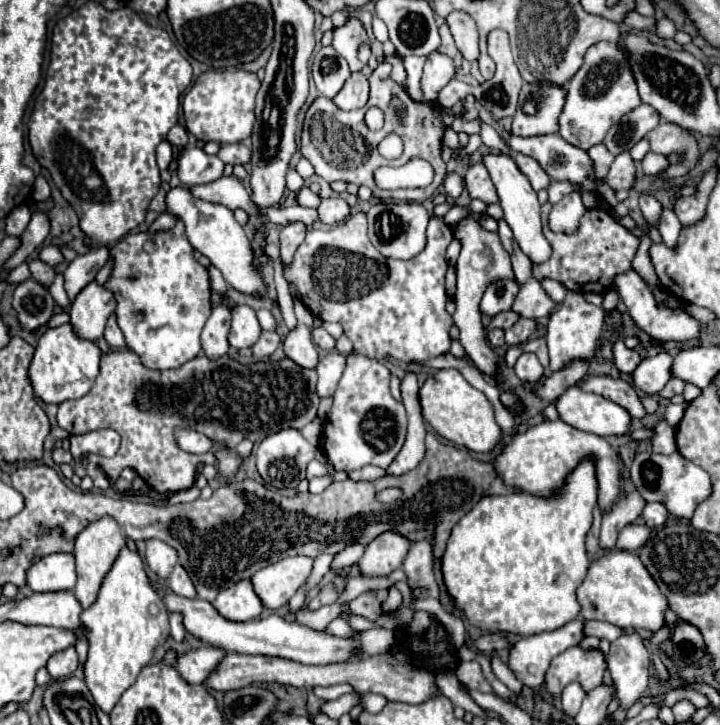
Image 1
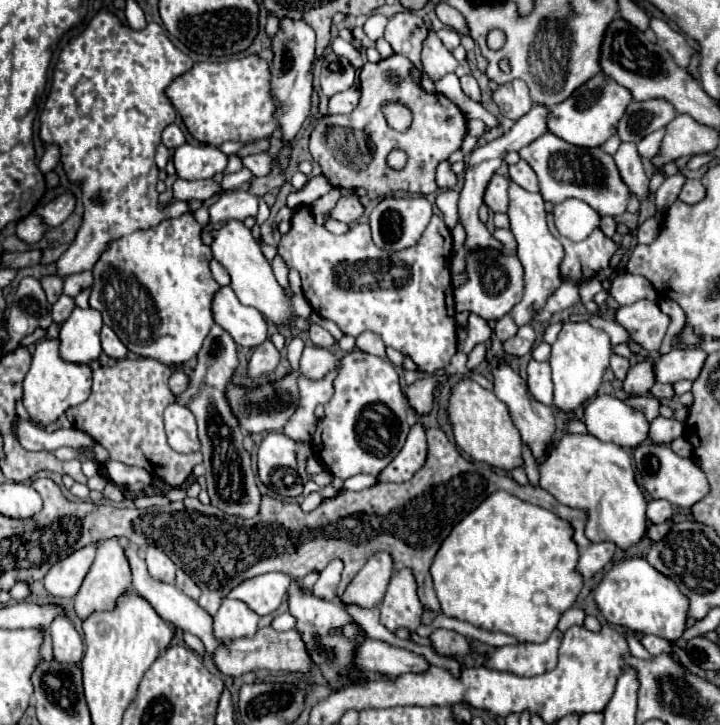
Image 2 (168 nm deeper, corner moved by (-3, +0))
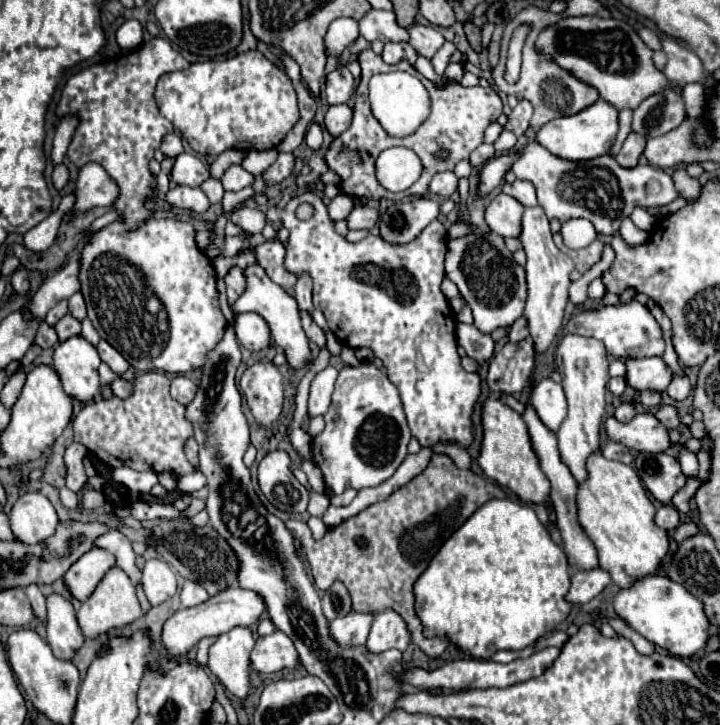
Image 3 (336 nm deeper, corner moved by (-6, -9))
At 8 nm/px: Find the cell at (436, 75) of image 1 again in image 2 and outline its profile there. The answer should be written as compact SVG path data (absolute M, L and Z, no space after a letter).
M429 30L427 40L423 42L423 52L421 52L421 64L423 72L431 82L437 82L445 74L454 73L459 62L455 56L443 46L443 42L437 38L433 30Z

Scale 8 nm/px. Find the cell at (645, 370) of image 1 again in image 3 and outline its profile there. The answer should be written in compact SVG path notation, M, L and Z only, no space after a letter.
M632 401L622 403L622 405L614 411L614 417L616 417L620 423L628 423L628 421L632 421L632 417L634 417L634 415L636 415L636 409L634 409Z

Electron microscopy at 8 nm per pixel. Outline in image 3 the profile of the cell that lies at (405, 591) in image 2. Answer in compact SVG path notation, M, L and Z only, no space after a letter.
M384 611L376 615L366 641L366 649L370 653L378 655L388 649L406 651L408 643L410 643L410 633L406 629L406 623L396 611Z

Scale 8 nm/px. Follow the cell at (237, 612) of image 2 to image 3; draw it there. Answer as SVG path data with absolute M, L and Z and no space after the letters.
M234 627L220 635L210 647L210 671L220 683L240 701L244 701L252 689L250 683L250 651L254 649L254 637L246 627Z

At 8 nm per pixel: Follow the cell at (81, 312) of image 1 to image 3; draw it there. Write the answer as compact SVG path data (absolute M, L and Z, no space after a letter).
M70 337L54 351L54 371L64 391L80 403L88 403L100 395L98 351L84 337Z

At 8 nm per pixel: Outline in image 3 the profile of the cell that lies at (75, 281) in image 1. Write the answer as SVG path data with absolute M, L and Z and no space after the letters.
M74 293L68 299L68 309L70 309L72 317L76 317L78 321L82 321L86 317L86 305L84 305L84 299L82 299L82 293Z

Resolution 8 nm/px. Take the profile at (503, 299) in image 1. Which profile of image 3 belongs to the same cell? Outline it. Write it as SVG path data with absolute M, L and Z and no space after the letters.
M490 231L490 233L468 233L458 239L448 239L448 253L444 267L446 267L446 277L456 283L462 299L470 305L474 315L474 327L480 329L482 333L492 333L498 327L510 327L518 317L522 317L526 303L526 273L524 267L520 267L512 259L512 253L506 249L506 243L500 235Z

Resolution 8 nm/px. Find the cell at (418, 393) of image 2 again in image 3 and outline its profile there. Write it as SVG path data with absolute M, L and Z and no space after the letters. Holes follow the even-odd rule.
M304 191L304 193L296 195L294 199L290 199L290 201L286 203L284 209L270 207L268 213L266 213L266 217L268 217L272 223L282 221L282 225L290 231L290 239L288 239L288 245L286 245L286 261L284 261L284 265L286 265L286 269L288 269L290 273L294 273L294 275L300 275L300 273L304 273L304 271L312 275L312 279L314 279L314 291L312 291L314 307L318 307L318 309L324 313L324 317L326 317L326 321L328 321L328 327L330 327L330 331L338 337L338 341L344 343L344 345L348 345L348 347L370 347L372 353L374 353L378 359L382 359L382 363L384 363L384 367L386 367L386 373L388 373L388 379L390 379L390 381L396 385L396 389L400 391L402 405L404 411L406 411L406 417L408 417L408 427L410 427L412 435L418 439L420 447L432 447L432 445L436 445L438 441L454 441L454 443L458 443L458 445L462 445L464 449L470 447L470 443L472 443L472 439L474 439L474 431L472 431L472 411L474 411L474 405L476 405L476 401L478 401L478 397L480 397L480 377L474 375L474 373L466 373L466 371L462 369L462 365L460 365L460 357L458 357L458 353L456 353L456 347L458 347L458 345L456 345L456 341L454 341L456 315L452 313L452 309L450 309L446 297L444 297L442 291L440 291L440 283L442 283L442 279L444 279L446 227L444 227L440 221L434 221L434 223L430 223L430 225L420 233L420 237L416 237L416 241L410 241L408 245L388 245L388 241L384 241L384 239L378 237L378 235L374 237L372 233L370 233L366 239L358 241L358 243L348 243L342 235L338 235L338 233L334 231L334 221L332 221L330 215L328 215L328 207L322 203L320 195L314 193L314 191ZM300 203L310 203L310 205L314 205L316 211L314 211L314 217L312 217L312 219L308 219L308 221L296 219L294 211L296 211L296 207L298 207Z

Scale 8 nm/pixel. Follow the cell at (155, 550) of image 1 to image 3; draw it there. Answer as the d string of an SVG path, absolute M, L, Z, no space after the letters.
M160 559L146 561L142 569L142 589L152 607L168 601L176 593L174 569Z

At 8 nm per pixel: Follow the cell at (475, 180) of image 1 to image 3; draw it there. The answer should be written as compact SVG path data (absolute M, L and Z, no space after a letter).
M498 193L486 207L486 225L500 237L520 237L524 207L510 195Z

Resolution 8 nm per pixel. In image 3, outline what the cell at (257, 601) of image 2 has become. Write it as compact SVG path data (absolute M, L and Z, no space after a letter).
M224 589L224 593L216 593L214 597L210 597L208 601L190 607L190 609L178 609L162 627L162 647L164 647L164 655L160 655L154 663L148 663L146 669L152 673L162 673L164 665L174 657L174 655L186 655L194 645L198 645L198 641L202 637L218 637L222 633L228 633L228 629L234 627L252 627L258 623L260 615L266 611L262 599L248 591L248 589Z

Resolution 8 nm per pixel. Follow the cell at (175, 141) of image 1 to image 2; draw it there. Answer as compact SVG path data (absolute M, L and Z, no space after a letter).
M171 124L163 130L163 144L171 150L179 148L181 144L185 144L185 134L181 132L181 128L177 124Z

